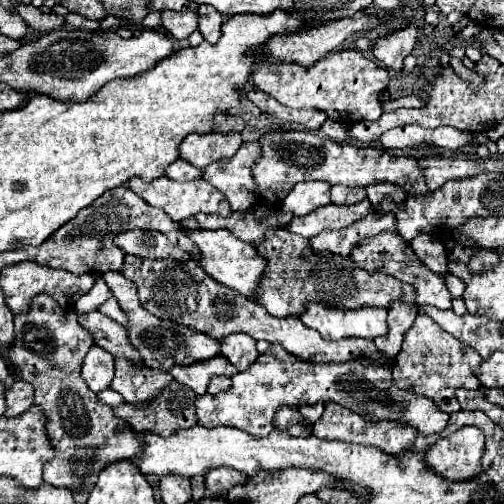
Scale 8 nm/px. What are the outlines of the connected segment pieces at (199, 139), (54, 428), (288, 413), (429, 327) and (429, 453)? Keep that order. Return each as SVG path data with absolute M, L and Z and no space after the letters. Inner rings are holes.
M189 134L179 150L183 160L197 168L205 168L211 162L233 156L241 144L241 134Z
M37 296L31 312L25 314L25 338L17 338L5 356L15 364L17 378L33 384L33 402L43 410L47 418L45 432L51 446L57 450L43 466L43 480L69 490L81 488L81 478L71 472L71 466L73 458L81 458L85 448L97 454L93 474L117 460L133 460L133 456L137 456L137 448L141 448L141 434L129 432L129 428L125 428L127 422L117 420L111 406L99 402L81 378L81 364L91 346L93 336L79 326L73 310L61 310L51 296Z
M289 406L277 410L273 418L273 428L283 430L291 436L303 436L303 438L309 438L309 434L313 434L313 424L305 420L297 408L289 408Z
M419 314L413 328L405 334L403 348L395 358L393 382L407 392L427 396L440 410L450 414L461 409L455 397L455 388L479 388L479 380L473 376L473 368L477 368L477 364L481 364L481 356L477 356L469 344L441 332L429 316Z
M463 426L429 446L425 450L425 464L441 478L465 482L483 474L483 452L485 434L477 426Z

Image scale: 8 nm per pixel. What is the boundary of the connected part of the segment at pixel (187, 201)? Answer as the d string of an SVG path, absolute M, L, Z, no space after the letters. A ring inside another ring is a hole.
M161 176L149 184L145 184L143 180L129 180L127 184L133 192L137 192L137 196L141 196L149 206L155 206L155 208L161 208L171 220L175 222L181 222L185 218L191 218L199 212L205 212L205 214L229 214L231 208L229 208L229 202L213 188L209 186L205 180L191 180L191 182L173 182L169 180L167 176Z

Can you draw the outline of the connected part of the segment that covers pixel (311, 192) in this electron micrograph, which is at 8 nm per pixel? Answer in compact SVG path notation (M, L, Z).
M317 180L299 182L289 192L289 196L281 202L281 210L291 212L295 216L305 216L315 208L331 204L329 190L331 190L329 182L317 182Z

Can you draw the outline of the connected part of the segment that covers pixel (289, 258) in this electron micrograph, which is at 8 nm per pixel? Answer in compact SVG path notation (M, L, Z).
M285 228L268 230L255 244L259 256L267 260L265 276L261 276L261 284L255 290L255 302L263 304L263 308L273 316L289 316L305 310L307 302L323 302L337 308L361 308L361 306L377 306L387 308L391 300L403 300L407 304L415 304L413 286L399 282L381 272L365 272L349 256L333 256L331 252L315 254L309 248L309 242L301 236L293 236L285 232Z

